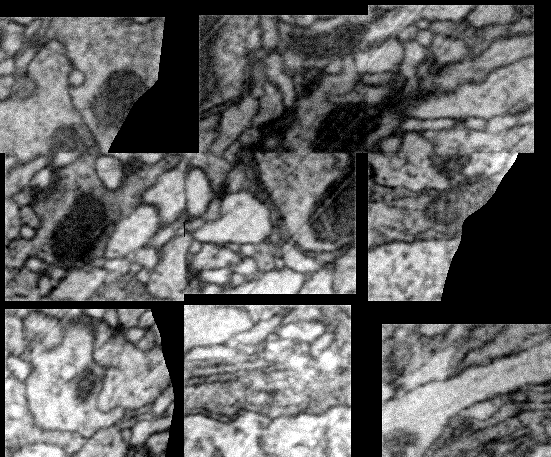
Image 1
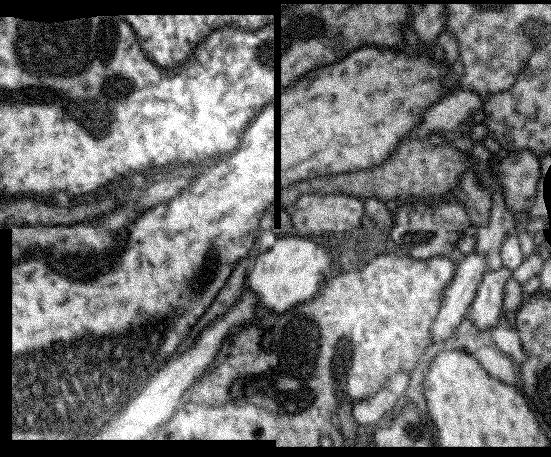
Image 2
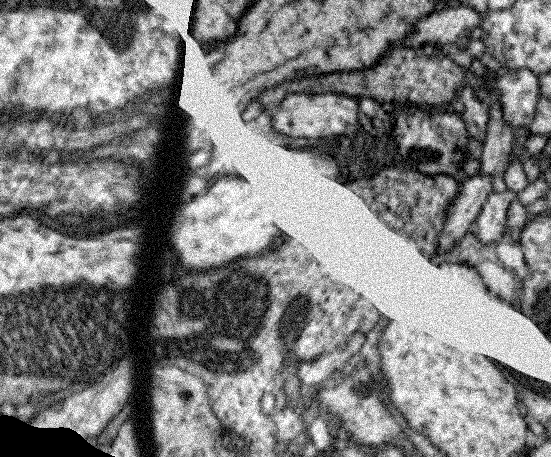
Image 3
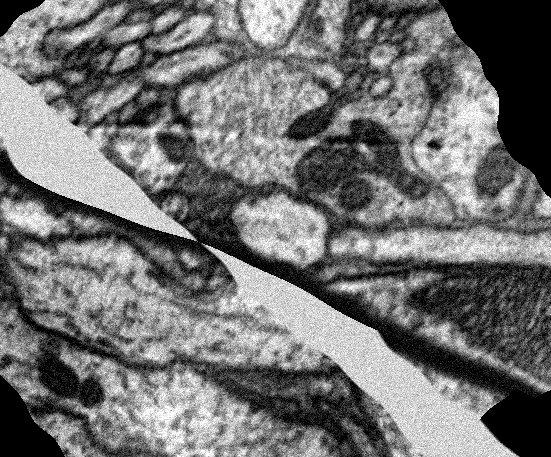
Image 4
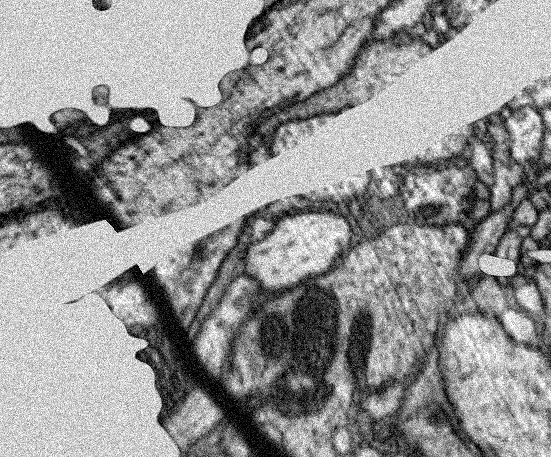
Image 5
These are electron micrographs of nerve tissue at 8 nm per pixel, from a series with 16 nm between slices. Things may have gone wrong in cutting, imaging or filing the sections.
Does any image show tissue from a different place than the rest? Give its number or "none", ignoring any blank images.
1

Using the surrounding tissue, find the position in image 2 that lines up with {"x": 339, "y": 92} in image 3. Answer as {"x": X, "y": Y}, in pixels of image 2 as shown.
{"x": 348, "y": 193}

